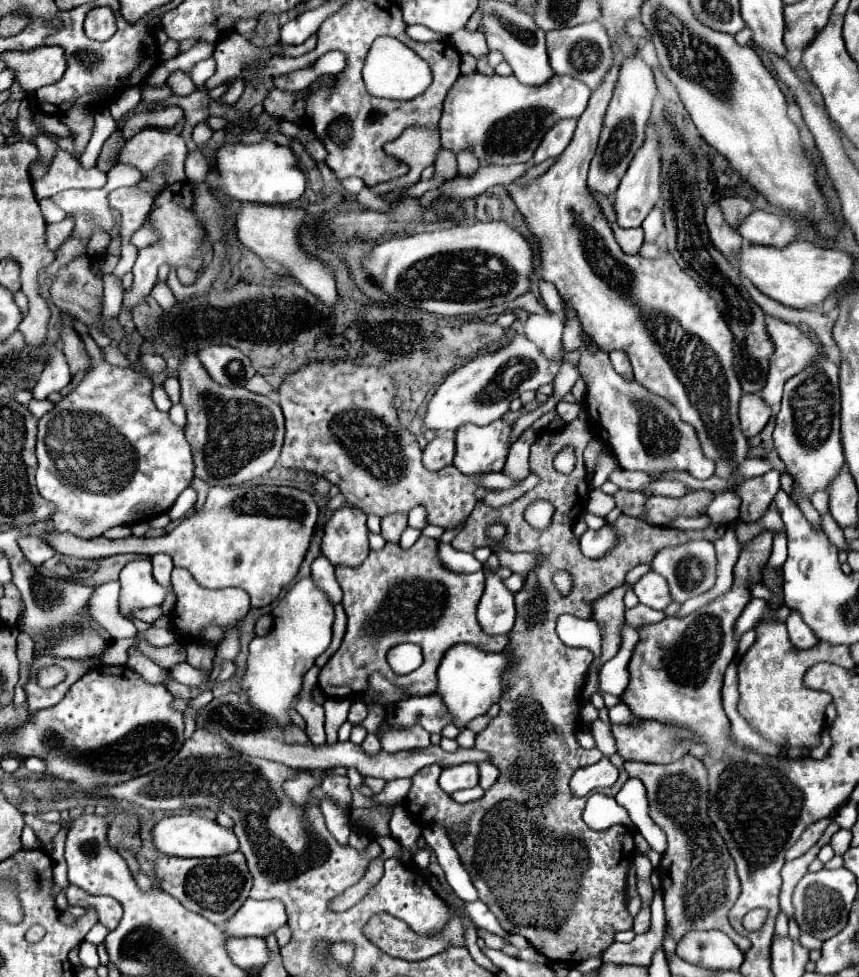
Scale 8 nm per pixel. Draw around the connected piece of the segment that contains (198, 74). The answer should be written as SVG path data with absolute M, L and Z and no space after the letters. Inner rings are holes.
M208 57L208 59L200 61L198 65L194 65L194 69L192 69L192 81L196 83L196 87L198 87L198 89L202 89L202 87L204 87L204 83L206 83L206 79L210 79L210 77L212 77L214 67L216 67L214 57Z

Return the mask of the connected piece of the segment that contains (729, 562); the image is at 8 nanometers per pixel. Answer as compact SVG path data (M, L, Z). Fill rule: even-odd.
M727 528L726 533L714 542L714 546L718 559L716 585L710 591L702 593L702 595L698 595L694 599L684 601L684 605L682 605L682 609L678 611L676 617L684 617L684 615L696 611L698 607L704 607L704 605L712 603L716 597L724 595L732 587L732 581L734 581L732 569L734 569L741 552L741 547L738 539L736 539L734 529Z

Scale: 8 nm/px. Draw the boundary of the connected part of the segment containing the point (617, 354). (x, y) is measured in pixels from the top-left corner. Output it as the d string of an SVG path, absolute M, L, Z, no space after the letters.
M612 351L612 353L610 353L610 361L612 361L616 373L620 373L626 381L632 381L632 379L634 379L632 367L630 367L630 361L628 361L626 353L622 353L622 351Z

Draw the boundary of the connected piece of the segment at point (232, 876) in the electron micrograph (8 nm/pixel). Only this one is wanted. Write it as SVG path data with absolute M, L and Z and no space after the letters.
M240 851L224 855L224 857L210 857L210 859L158 857L154 861L152 871L154 871L156 883L166 893L176 897L184 907L188 907L188 911L200 913L214 925L222 925L228 917L232 917L244 905L252 889L252 875Z

